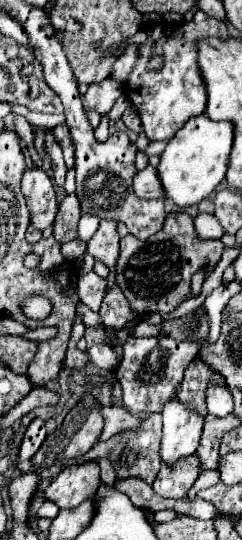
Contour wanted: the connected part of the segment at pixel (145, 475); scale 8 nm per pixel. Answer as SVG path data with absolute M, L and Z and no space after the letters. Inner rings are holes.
M150 414L142 420L142 426L140 430L136 432L120 432L116 436L112 436L110 440L106 442L96 442L94 448L84 454L80 460L72 460L72 462L66 462L62 466L56 466L56 468L50 468L48 472L44 470L44 478L52 480L64 466L68 464L74 464L74 462L88 462L88 460L98 460L98 458L108 458L116 470L116 476L118 478L130 478L130 476L138 476L142 480L146 480L148 484L152 484L152 480L156 478L156 472L160 470L160 436L162 436L162 416L160 414Z

